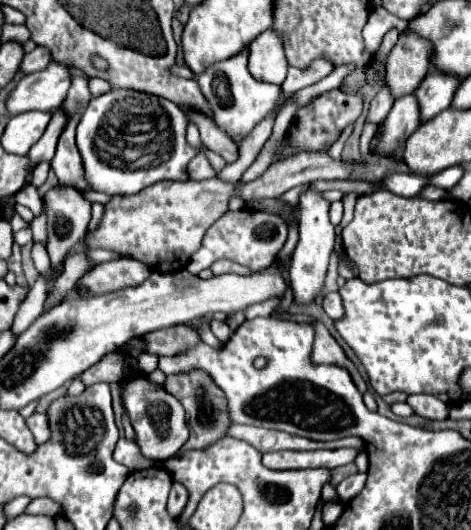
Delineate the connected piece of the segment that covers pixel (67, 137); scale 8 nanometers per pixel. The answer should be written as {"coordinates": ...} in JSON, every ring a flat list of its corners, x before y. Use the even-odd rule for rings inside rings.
{"coordinates":[[76,113,76,117,72,117,72,121,68,123,68,129,64,129,64,133,58,139,58,149,54,159,50,161,60,185,72,185,80,191,90,189,90,185,84,181,84,171,82,171,82,159,80,153,76,149,76,141,74,141,74,129,80,121,80,113]]}

